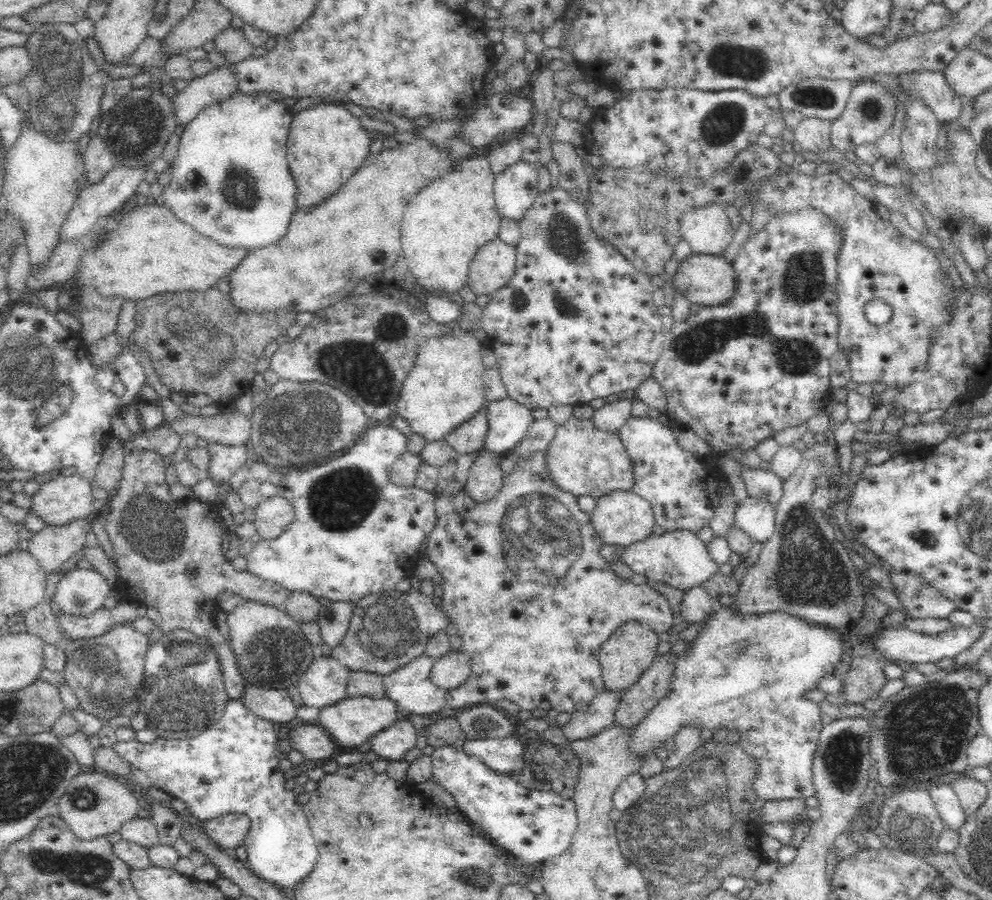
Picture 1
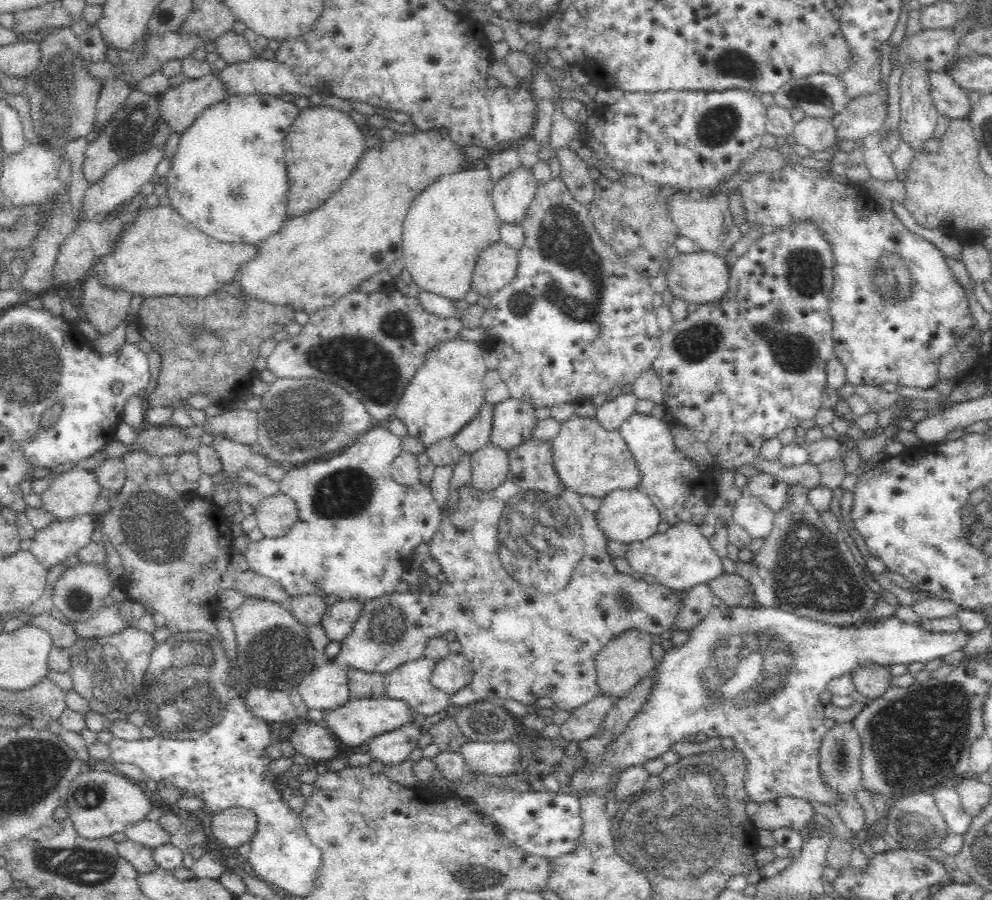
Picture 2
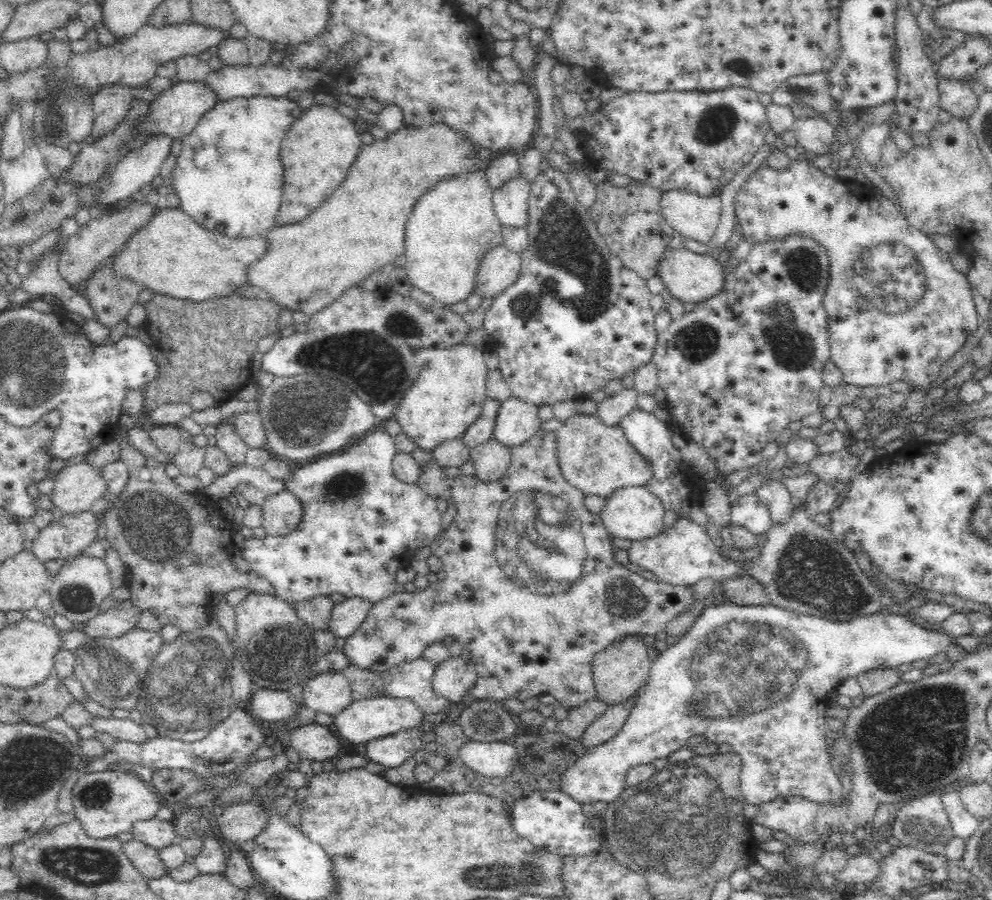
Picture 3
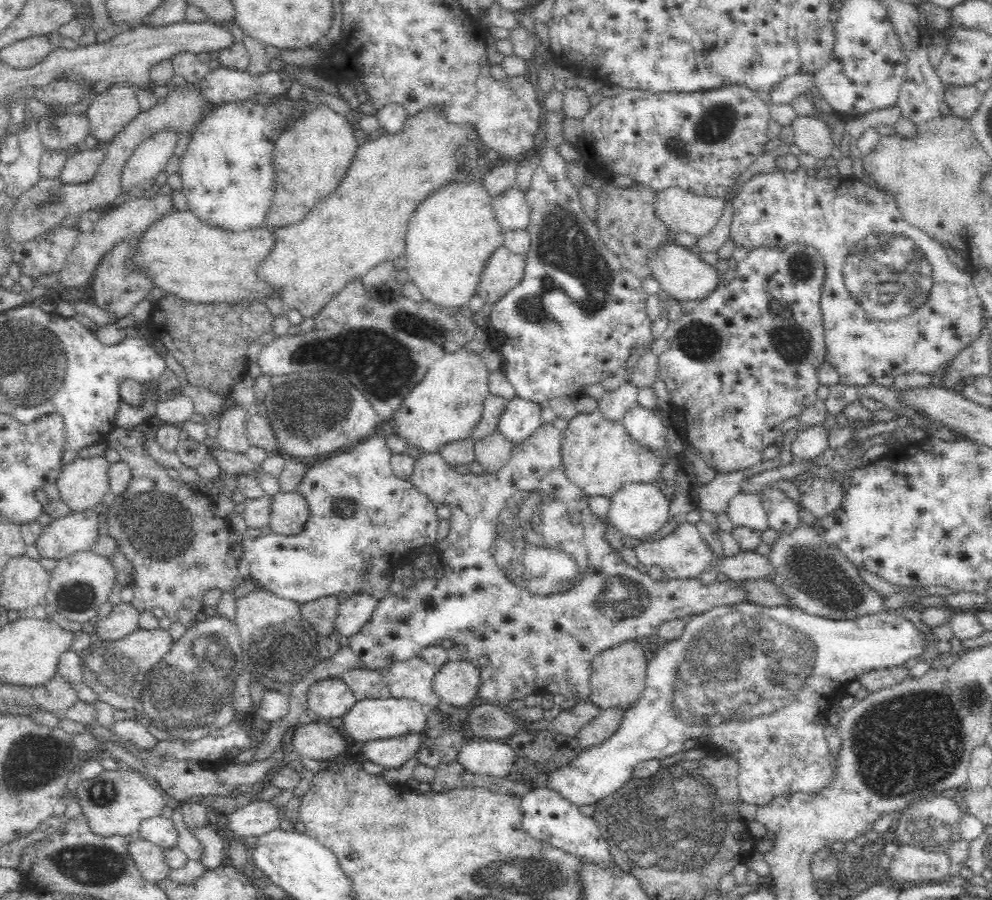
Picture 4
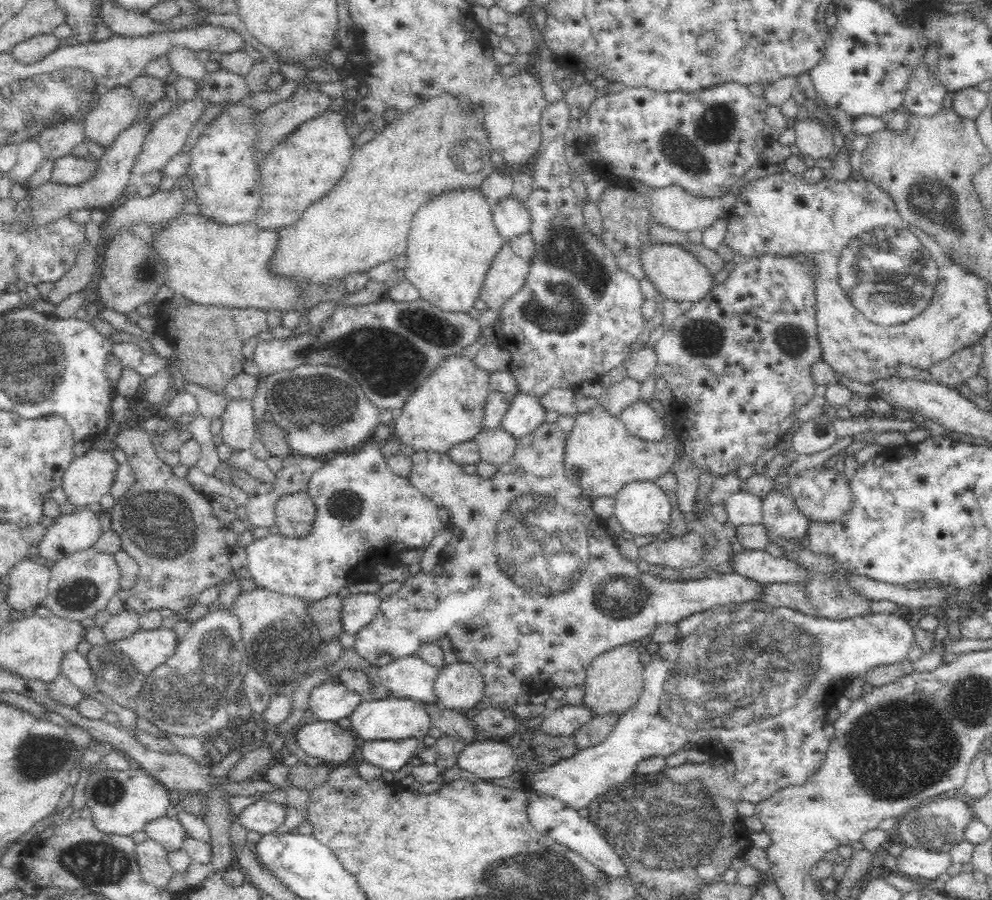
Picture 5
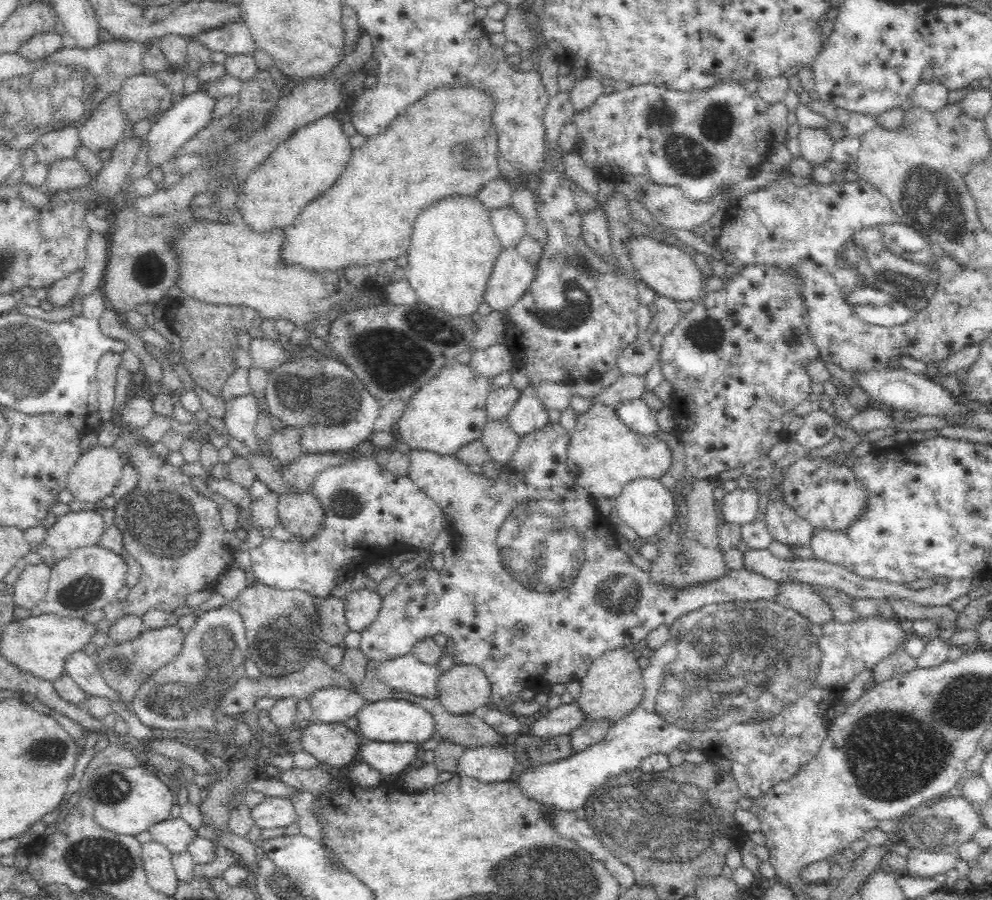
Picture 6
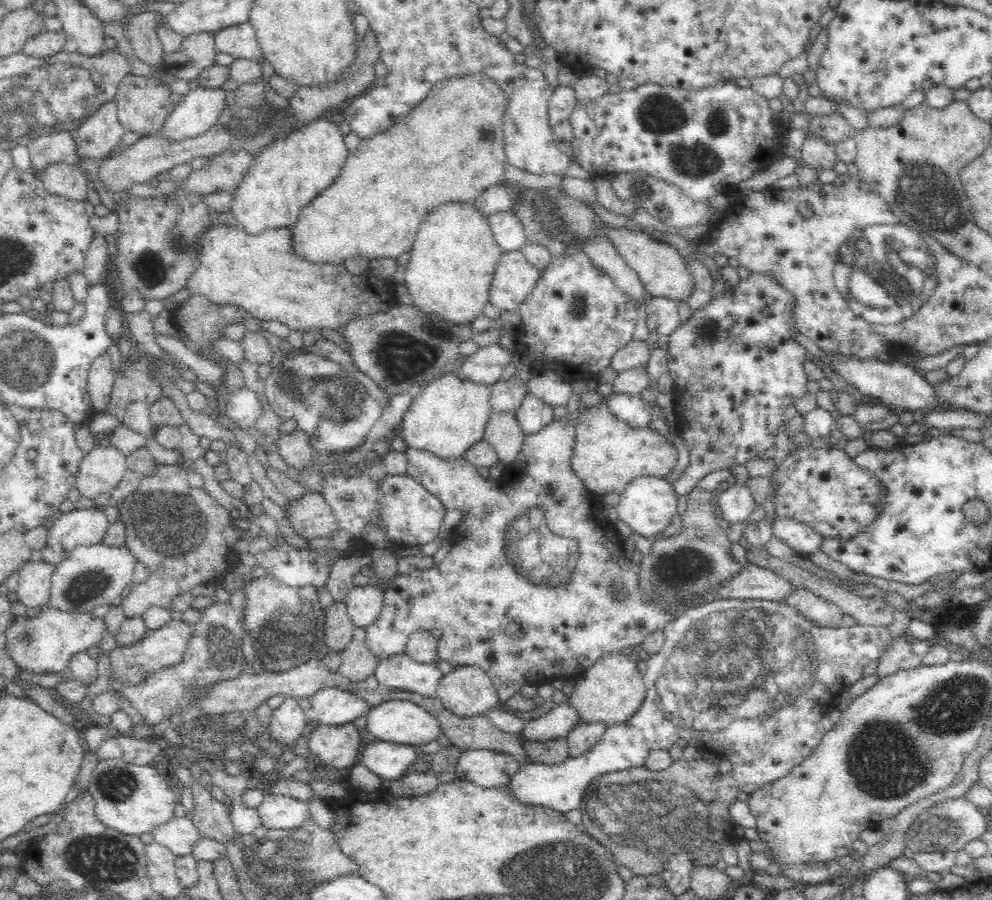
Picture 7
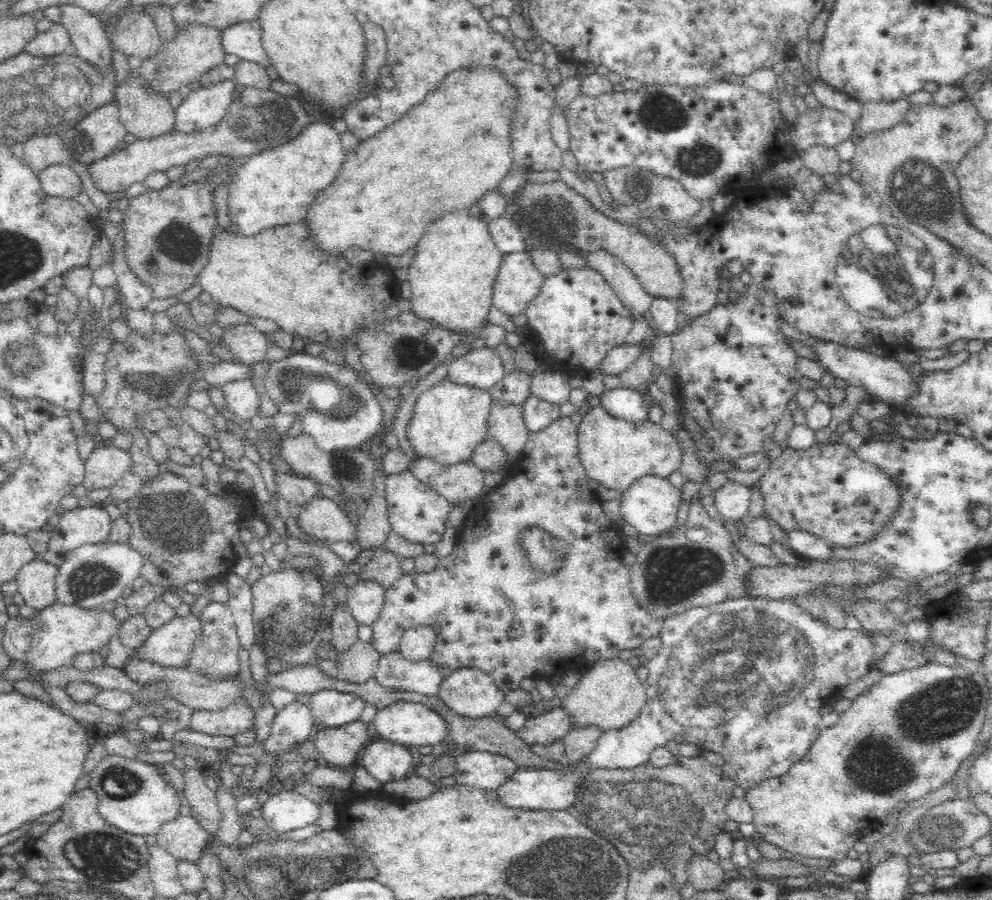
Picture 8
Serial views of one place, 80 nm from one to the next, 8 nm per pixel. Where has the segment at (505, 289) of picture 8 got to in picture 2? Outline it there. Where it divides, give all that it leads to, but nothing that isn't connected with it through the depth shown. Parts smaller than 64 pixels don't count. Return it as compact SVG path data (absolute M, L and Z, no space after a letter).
M501 238L486 246L472 268L471 292L490 297L509 284L518 268L518 249L508 246Z

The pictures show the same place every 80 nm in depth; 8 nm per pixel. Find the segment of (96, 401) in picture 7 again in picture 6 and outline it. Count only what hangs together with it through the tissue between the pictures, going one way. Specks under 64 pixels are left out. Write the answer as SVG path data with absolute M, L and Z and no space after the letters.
M105 352L97 364L98 404L102 421L114 419L114 390L116 390L120 354Z

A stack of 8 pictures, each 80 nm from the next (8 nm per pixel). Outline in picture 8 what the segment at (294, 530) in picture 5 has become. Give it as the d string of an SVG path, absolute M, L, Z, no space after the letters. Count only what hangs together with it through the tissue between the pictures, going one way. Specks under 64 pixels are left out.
M318 496L294 510L297 524L304 534L324 541L355 542L357 528L331 499Z

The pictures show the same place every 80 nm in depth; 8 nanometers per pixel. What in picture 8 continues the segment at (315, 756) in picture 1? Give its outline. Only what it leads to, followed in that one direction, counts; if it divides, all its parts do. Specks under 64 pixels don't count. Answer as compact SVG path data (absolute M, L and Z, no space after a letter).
M358 719L344 726L322 726L312 743L322 763L346 770L356 760L360 748L364 747L369 739L368 724Z

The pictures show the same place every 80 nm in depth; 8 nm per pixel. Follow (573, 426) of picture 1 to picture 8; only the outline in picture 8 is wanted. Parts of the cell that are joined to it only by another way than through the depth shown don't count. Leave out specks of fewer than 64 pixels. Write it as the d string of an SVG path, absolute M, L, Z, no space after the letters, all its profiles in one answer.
M594 406L582 416L577 425L578 461L586 475L605 489L624 493L638 478L658 476L667 478L681 465L680 445L659 424L649 419L628 422L614 418L602 406Z

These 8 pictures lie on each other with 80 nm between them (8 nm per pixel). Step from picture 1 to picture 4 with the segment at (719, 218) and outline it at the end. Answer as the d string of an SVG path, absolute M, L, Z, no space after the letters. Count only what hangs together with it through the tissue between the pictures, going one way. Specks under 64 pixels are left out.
M670 187L656 192L655 213L669 230L687 232L697 239L710 234L722 214L724 200Z

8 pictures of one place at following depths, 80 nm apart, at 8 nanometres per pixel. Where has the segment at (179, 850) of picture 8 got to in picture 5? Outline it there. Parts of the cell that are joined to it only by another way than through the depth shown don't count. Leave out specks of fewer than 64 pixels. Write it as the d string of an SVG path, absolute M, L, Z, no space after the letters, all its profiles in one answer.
M167 815L146 822L143 831L148 839L160 843L167 851L180 849L184 834L187 834L177 817L169 818Z

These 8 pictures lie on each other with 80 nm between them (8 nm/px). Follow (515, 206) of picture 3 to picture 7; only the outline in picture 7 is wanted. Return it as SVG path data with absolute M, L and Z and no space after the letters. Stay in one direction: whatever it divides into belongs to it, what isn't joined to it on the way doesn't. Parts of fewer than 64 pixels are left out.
M512 210L492 212L488 219L493 237L502 251L519 250L528 241L523 224Z

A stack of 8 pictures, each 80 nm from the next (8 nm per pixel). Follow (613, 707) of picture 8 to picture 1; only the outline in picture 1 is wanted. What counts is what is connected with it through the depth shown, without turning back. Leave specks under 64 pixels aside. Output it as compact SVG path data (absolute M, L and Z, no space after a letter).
M635 621L626 622L607 638L597 654L602 667L602 676L607 690L625 690L630 684L636 682L643 670L658 654L657 647L661 640L659 635L648 629L648 626Z

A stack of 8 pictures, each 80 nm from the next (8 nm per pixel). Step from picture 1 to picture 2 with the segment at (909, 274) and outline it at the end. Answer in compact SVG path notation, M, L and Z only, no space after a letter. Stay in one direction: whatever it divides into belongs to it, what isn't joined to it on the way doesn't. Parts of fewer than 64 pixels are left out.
M805 161L798 163L786 163L784 168L768 173L758 173L752 175L750 180L743 182L738 190L744 203L745 211L742 217L748 220L749 224L758 224L764 226L765 229L780 228L780 226L788 226L796 220L811 220L820 227L820 230L826 236L826 240L832 245L833 257L835 265L834 285L830 293L829 311L833 318L832 336L834 339L834 354L837 356L846 369L846 378L848 382L848 390L858 385L879 385L882 382L891 382L898 386L909 386L921 389L930 388L936 382L938 376L938 362L940 356L956 342L962 338L962 334L966 332L966 328L970 327L970 307L966 299L964 287L960 286L957 278L953 276L953 272L948 268L943 252L932 242L908 231L904 224L892 213L884 209L871 195L865 194L860 187L846 185L836 181L828 170L818 170L809 165Z

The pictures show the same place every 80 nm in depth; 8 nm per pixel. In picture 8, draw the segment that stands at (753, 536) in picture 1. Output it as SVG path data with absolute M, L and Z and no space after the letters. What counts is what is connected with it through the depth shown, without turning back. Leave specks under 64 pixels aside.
M728 481L720 490L715 490L714 504L720 513L720 521L737 522L739 519L748 519L751 489L751 487Z

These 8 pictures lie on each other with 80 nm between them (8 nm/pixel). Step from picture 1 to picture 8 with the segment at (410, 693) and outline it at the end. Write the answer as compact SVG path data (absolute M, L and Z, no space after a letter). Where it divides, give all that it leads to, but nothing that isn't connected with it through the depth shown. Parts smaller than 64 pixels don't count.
M399 651L382 655L373 677L390 690L426 696L438 695L443 681L439 666L430 659L414 662L404 658Z

